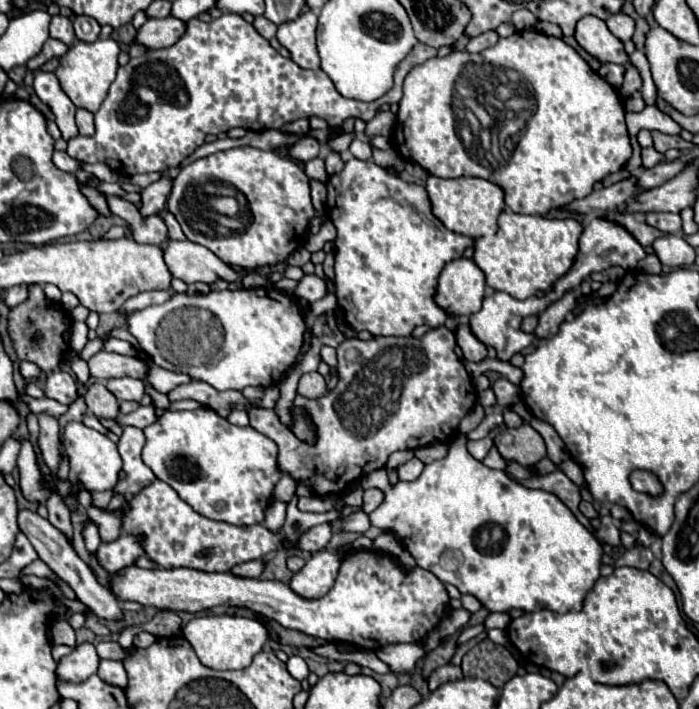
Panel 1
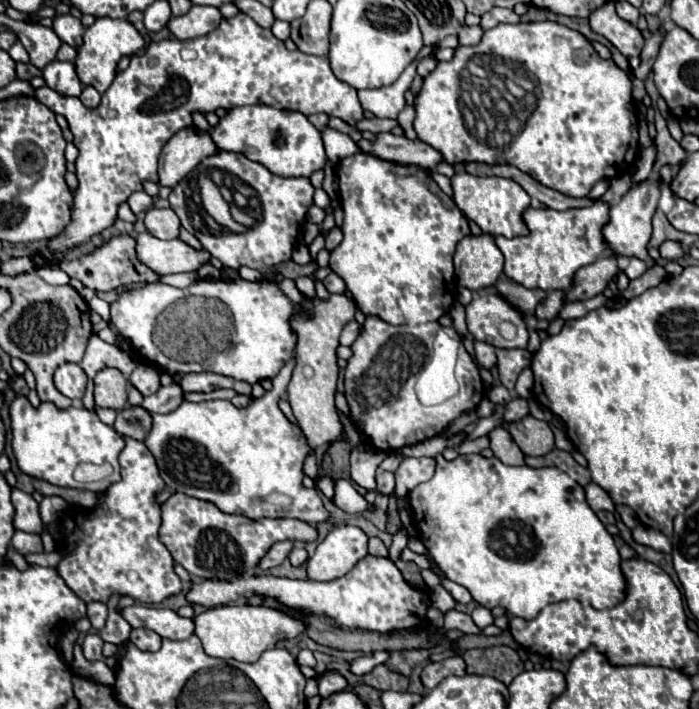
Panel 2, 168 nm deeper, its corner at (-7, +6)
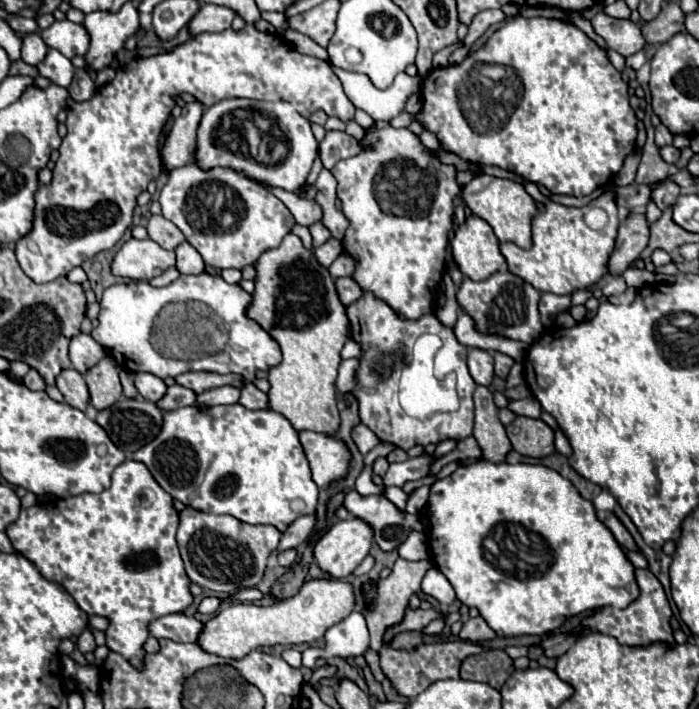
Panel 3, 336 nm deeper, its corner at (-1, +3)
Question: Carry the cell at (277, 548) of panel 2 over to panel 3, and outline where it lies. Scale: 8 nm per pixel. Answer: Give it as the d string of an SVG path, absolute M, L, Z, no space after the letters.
M314 515L298 517L298 519L286 529L286 533L282 535L282 539L280 539L280 543L278 543L276 551L274 551L274 555L280 555L282 551L292 549L292 547L298 547L298 545L302 545L304 541L308 541L314 523L316 523L316 517L314 517Z

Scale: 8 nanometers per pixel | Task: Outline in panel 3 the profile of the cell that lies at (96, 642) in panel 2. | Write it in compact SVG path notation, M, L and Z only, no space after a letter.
M84 629L82 633L80 633L80 637L78 637L78 649L82 651L82 653L88 653L88 651L94 651L96 649L96 643L94 643L94 637L92 637L92 631L90 629Z

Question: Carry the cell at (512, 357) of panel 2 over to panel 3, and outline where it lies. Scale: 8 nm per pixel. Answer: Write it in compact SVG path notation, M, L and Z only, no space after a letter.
M494 353L494 373L500 377L500 379L506 379L508 373L510 373L510 367L514 365L514 359L504 355L504 353Z

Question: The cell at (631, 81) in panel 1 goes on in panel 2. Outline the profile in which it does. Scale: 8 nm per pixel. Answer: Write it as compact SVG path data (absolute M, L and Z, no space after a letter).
M658 28L658 30L652 32L650 38L646 40L646 46L642 48L642 54L640 54L640 58L642 58L640 68L634 70L634 76L636 76L636 78L644 80L651 72L656 56L658 55L658 46L660 46L662 38L664 38L664 30Z

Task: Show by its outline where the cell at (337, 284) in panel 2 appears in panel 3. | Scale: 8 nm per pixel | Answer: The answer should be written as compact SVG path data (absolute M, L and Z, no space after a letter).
M338 277L336 287L338 287L338 297L342 299L344 305L350 305L362 297L362 289L352 277Z

